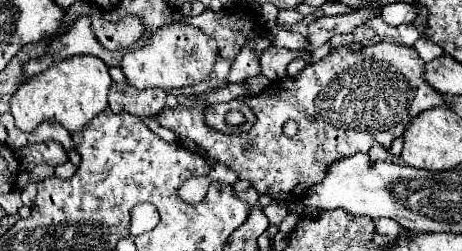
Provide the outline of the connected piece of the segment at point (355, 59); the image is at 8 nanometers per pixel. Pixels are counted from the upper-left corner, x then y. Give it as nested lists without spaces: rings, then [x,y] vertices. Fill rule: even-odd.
[[[379,41],[375,45],[367,45],[357,51],[351,47],[337,47],[325,59],[313,65],[307,65],[299,73],[299,77],[289,79],[285,77],[274,81],[265,91],[247,97],[245,103],[257,117],[249,133],[227,135],[205,125],[205,115],[199,113],[197,101],[191,107],[185,107],[185,105],[177,105],[175,109],[165,107],[157,115],[157,123],[161,127],[173,129],[181,139],[187,137],[195,141],[201,149],[207,151],[211,159],[233,169],[239,179],[249,181],[259,193],[267,193],[277,201],[293,201],[293,199],[299,199],[301,193],[305,193],[305,189],[317,185],[317,181],[323,181],[325,169],[329,169],[333,161],[341,161],[345,157],[351,157],[353,153],[367,153],[373,145],[381,145],[389,149],[393,139],[405,133],[405,129],[409,127],[409,119],[413,121],[419,113],[445,105],[445,99],[441,101],[441,93],[425,85],[423,67],[425,67],[425,61],[421,61],[415,47],[405,47],[405,45],[387,43],[387,41]],[[293,115],[297,115],[299,131],[295,137],[287,137],[281,127]]]

